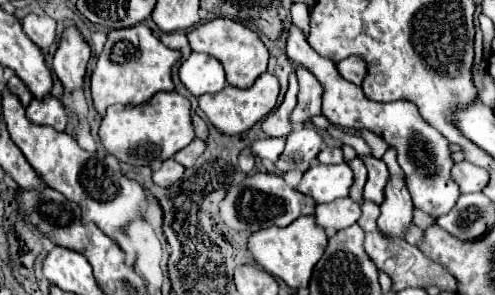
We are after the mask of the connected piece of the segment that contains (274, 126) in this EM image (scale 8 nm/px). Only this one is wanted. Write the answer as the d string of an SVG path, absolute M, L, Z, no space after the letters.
M290 74L290 88L284 96L284 102L280 104L280 108L276 112L270 112L266 116L266 120L262 122L262 130L268 136L288 136L292 132L292 122L290 122L290 114L296 106L296 94L298 94L298 82L296 82L296 74Z

